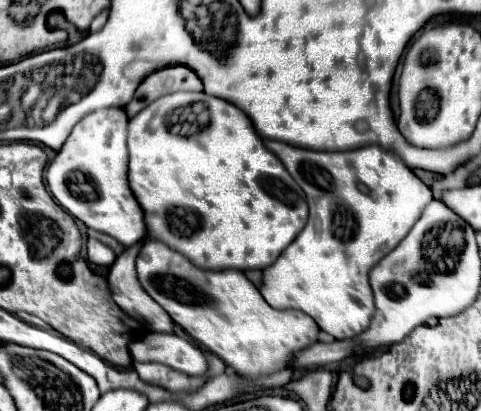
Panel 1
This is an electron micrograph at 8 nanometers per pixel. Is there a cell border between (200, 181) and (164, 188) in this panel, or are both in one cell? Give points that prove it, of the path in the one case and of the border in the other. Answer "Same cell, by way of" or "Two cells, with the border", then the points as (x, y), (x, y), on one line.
Same cell, by way of (177, 172)

